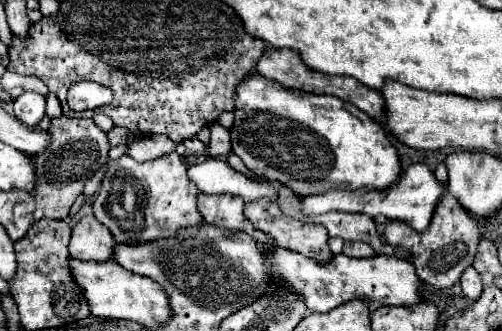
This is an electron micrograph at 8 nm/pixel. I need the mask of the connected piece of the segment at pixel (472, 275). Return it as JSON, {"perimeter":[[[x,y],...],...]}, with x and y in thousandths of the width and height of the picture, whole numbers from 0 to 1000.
{"perimeter":[[[930,807],[918,825],[918,873],[922,873],[926,897],[934,897],[942,909],[954,903],[954,891],[958,891],[958,837],[942,807]]]}

